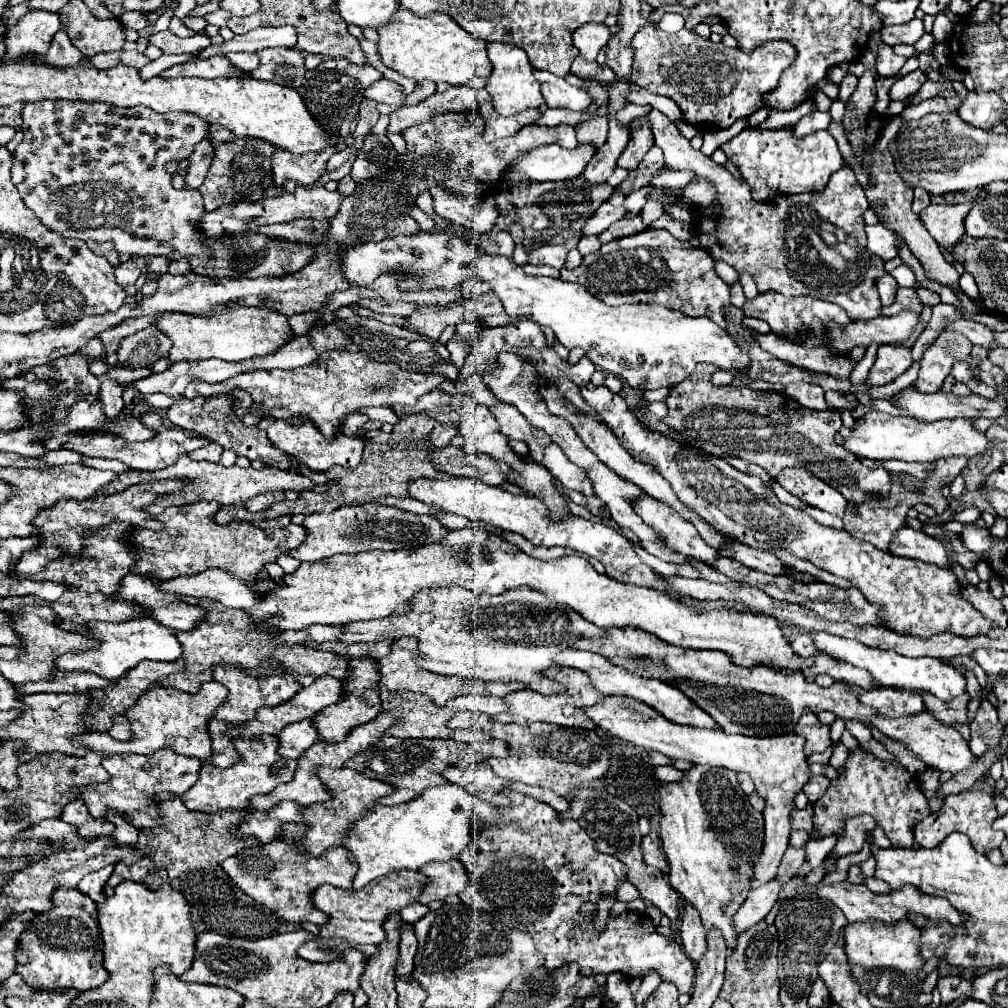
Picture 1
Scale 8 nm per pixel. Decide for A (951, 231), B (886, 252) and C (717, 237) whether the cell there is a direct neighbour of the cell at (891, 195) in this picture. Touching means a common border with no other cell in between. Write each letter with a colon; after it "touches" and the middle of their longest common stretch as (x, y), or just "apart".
A: touches (928, 230)
B: touches (887, 227)
C: touches (867, 198)

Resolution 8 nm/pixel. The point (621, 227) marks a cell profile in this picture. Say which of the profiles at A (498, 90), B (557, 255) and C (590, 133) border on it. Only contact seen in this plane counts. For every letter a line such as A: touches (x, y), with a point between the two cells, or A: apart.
A: apart
B: apart
C: apart

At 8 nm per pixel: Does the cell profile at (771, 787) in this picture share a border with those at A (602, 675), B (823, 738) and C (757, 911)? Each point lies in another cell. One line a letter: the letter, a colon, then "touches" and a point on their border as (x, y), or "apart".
A: touches (661, 714)
B: touches (804, 741)
C: touches (763, 883)

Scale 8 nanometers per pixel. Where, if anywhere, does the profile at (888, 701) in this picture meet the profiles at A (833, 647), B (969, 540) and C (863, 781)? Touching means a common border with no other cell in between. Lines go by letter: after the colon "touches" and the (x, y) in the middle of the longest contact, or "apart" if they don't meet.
A: touches (896, 688)
B: apart
C: apart

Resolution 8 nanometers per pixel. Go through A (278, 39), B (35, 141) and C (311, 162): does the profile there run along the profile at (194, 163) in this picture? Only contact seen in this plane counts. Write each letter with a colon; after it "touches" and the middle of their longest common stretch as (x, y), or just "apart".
A: apart
B: touches (195, 145)
C: apart

